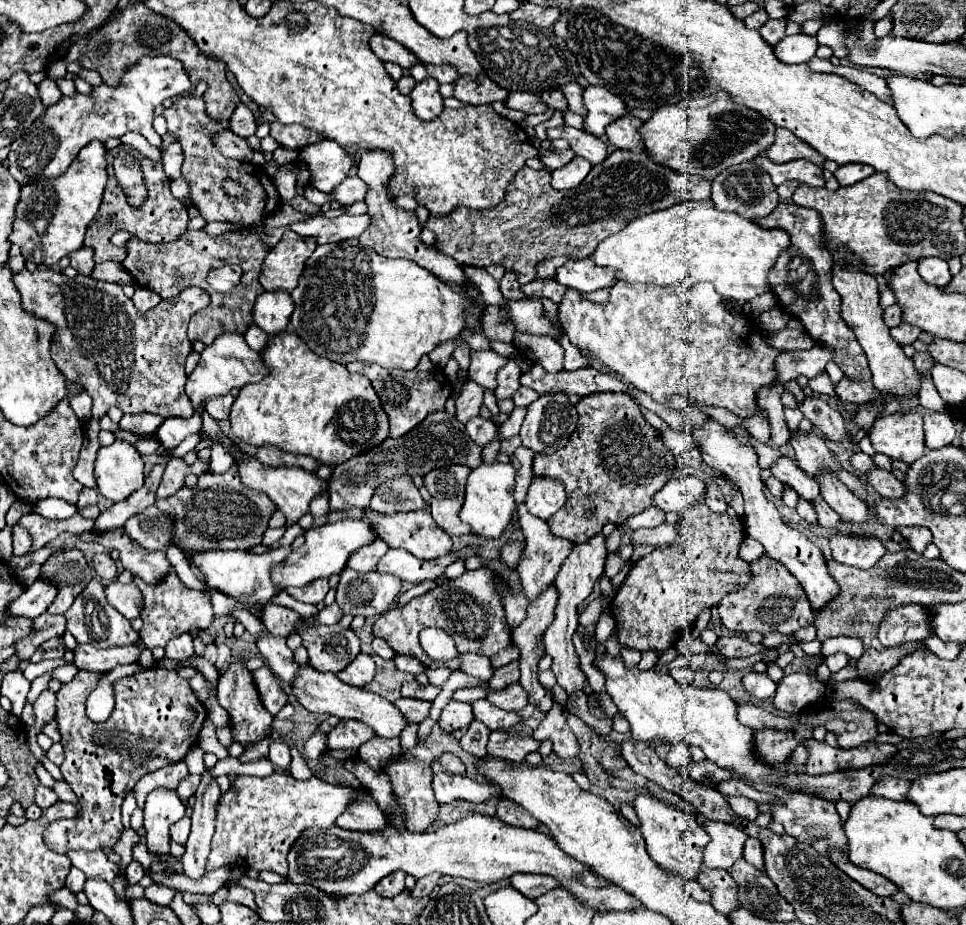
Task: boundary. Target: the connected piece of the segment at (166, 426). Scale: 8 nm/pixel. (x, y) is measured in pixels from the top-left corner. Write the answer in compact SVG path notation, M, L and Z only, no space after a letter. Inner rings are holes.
M194 413L194 417L190 417L190 421L186 419L180 419L180 417L174 417L174 419L166 419L158 431L156 431L156 437L158 441L162 443L162 447L166 451L178 447L188 435L192 433L200 433L202 429L202 419L198 413Z

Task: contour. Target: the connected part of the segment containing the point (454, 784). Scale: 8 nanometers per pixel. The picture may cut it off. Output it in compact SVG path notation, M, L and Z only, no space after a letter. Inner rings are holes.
M444 771L434 773L432 789L436 793L438 803L452 803L456 799L466 799L466 801L472 801L472 803L480 803L480 801L486 801L492 795L500 793L496 785L476 783L468 777L450 775L450 773L444 773Z

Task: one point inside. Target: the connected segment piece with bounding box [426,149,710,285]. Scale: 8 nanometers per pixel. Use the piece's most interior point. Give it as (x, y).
(536, 222)

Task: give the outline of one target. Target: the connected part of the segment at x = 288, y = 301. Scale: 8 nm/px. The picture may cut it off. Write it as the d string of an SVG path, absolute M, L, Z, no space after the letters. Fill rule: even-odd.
M264 291L254 305L254 321L268 335L278 335L286 329L292 311L294 299L288 291Z

